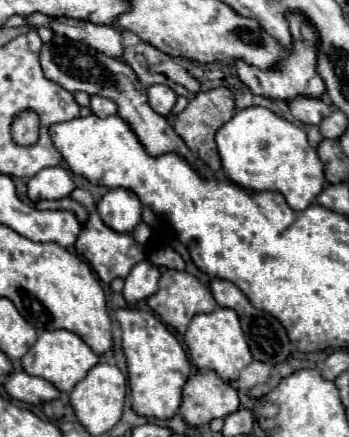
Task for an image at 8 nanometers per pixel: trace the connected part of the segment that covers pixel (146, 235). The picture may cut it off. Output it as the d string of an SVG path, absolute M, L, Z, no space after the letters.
M139 223L139 225L133 229L133 233L131 233L131 235L135 237L135 241L139 241L139 243L143 243L143 245L149 245L149 243L151 243L151 239L153 239L151 227L149 227L149 225L145 225L145 223Z

